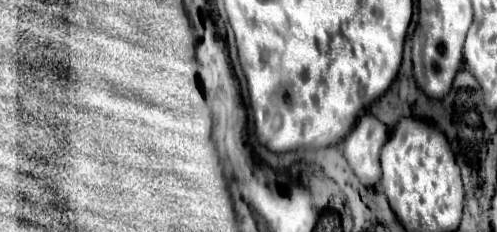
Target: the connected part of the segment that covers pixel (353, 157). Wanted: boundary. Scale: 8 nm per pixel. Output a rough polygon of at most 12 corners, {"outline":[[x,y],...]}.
{"outline":[[362,115],[344,157],[364,187],[380,183],[388,127]]}

